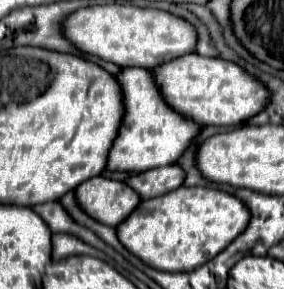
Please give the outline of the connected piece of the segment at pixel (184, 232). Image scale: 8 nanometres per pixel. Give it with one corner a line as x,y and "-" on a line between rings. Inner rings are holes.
180,186
166,196
142,200
136,210
116,226
116,236
122,246
146,266
166,272
186,272
222,252
244,230
248,216
246,204
228,192

